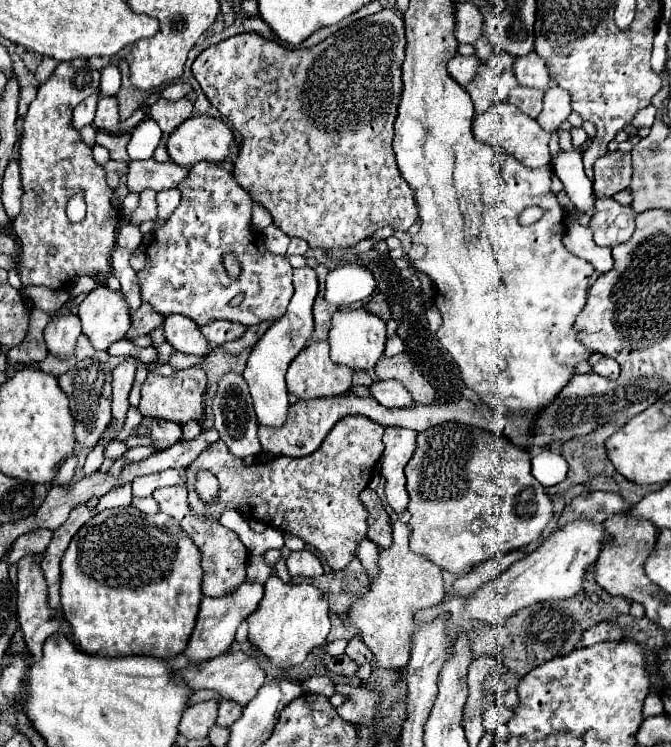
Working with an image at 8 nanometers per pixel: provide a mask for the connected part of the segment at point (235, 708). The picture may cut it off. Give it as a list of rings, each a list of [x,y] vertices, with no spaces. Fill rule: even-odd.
[[[227,699],[219,701],[219,717],[217,717],[217,725],[219,727],[231,727],[243,713],[243,705],[239,703],[231,703]]]

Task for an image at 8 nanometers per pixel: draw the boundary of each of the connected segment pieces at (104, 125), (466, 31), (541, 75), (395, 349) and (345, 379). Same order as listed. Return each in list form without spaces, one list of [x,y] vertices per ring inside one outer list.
[[[101,97],[97,103],[97,113],[95,113],[95,121],[93,127],[101,129],[101,131],[109,131],[109,133],[119,133],[119,101],[117,97]]]
[[[473,3],[455,5],[455,39],[459,43],[475,43],[483,33],[483,15]]]
[[[531,51],[529,55],[525,55],[521,59],[515,59],[513,73],[515,73],[519,85],[523,85],[523,87],[535,87],[541,91],[549,89],[549,81],[551,81],[549,71],[547,71],[543,59],[535,51]]]
[[[391,335],[389,339],[387,339],[387,343],[385,343],[385,355],[387,357],[393,357],[393,355],[399,355],[399,353],[403,353],[403,341],[401,341],[401,337],[399,335]]]
[[[317,341],[307,345],[293,361],[287,371],[287,389],[289,393],[297,395],[299,399],[315,399],[315,397],[333,397],[333,395],[345,395],[351,389],[353,373],[349,367],[337,365],[329,357],[329,343]]]

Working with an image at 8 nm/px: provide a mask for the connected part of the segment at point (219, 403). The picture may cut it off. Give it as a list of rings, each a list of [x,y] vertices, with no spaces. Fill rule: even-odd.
[[[227,373],[223,375],[215,401],[213,401],[213,415],[215,415],[215,429],[219,431],[219,439],[227,445],[231,455],[237,459],[247,459],[247,457],[257,457],[263,449],[257,439],[257,419],[253,411],[253,401],[247,389],[247,383],[241,375],[237,373]]]

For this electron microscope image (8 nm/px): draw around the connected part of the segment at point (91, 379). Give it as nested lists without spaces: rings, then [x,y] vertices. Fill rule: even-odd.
[[[97,359],[77,361],[73,369],[59,377],[59,387],[69,397],[69,409],[75,419],[75,439],[81,447],[93,449],[105,427],[111,423],[111,381],[113,377],[109,365]]]

